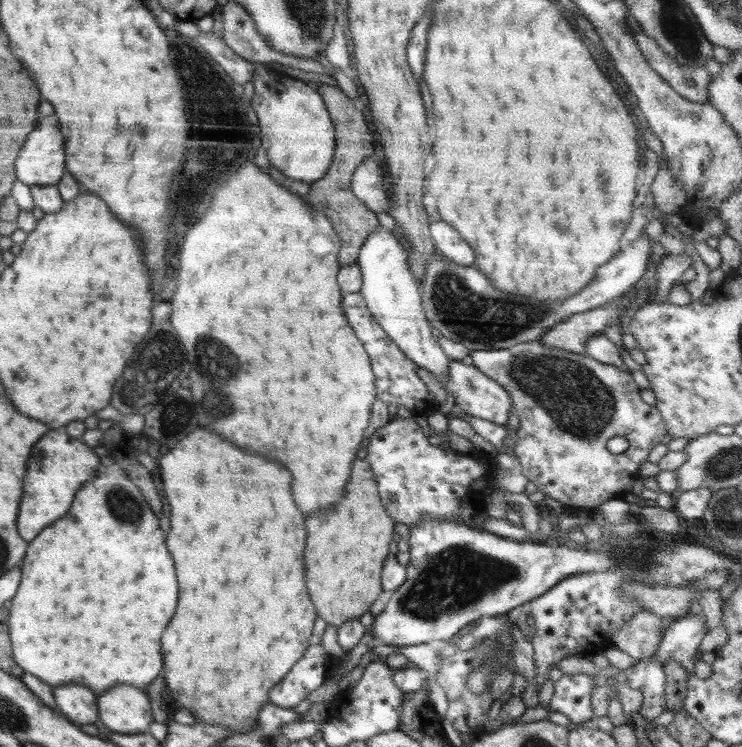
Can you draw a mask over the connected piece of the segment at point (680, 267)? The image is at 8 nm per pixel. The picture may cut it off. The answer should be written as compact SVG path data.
M682 253L681 256L669 255L664 258L658 268L656 268L656 276L658 276L658 293L656 301L667 301L670 290L676 280L682 277L693 266L693 258L690 255Z

